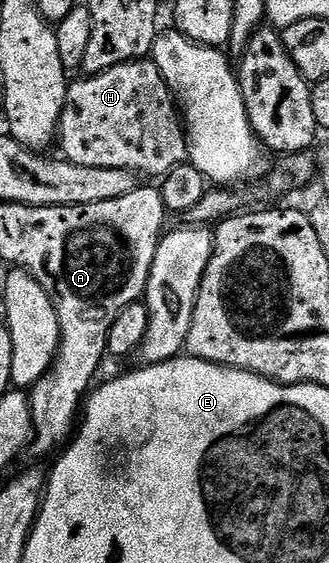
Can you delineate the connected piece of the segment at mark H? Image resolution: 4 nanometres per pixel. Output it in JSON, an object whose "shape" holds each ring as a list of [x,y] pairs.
{"shape":[[[141,59],[139,61],[127,61],[118,67],[110,67],[110,71],[102,71],[91,75],[81,76],[81,81],[73,80],[68,86],[68,94],[66,95],[66,103],[64,110],[60,116],[60,128],[58,130],[58,146],[63,156],[70,163],[81,165],[82,167],[94,167],[95,169],[125,169],[131,173],[144,177],[156,177],[162,179],[174,167],[185,164],[188,161],[188,139],[184,132],[182,118],[173,97],[170,87],[166,83],[166,79],[162,75],[162,71],[150,59]]]}

